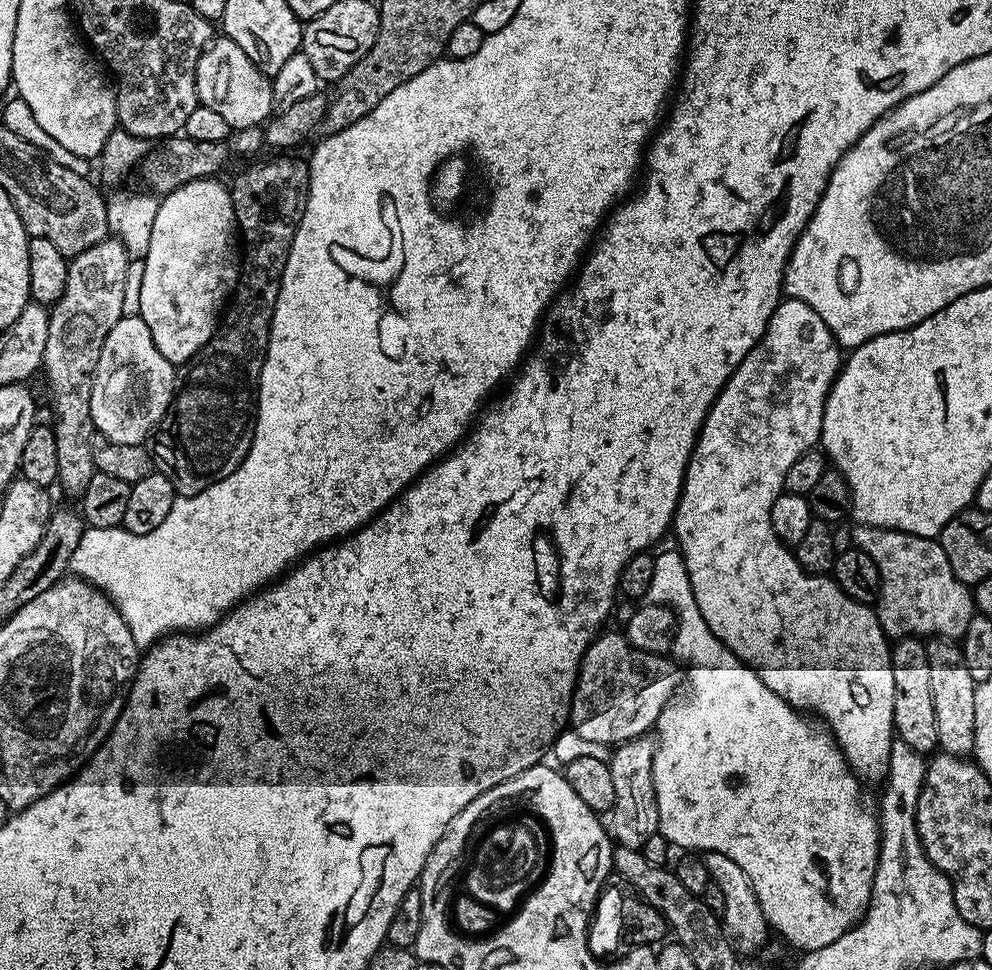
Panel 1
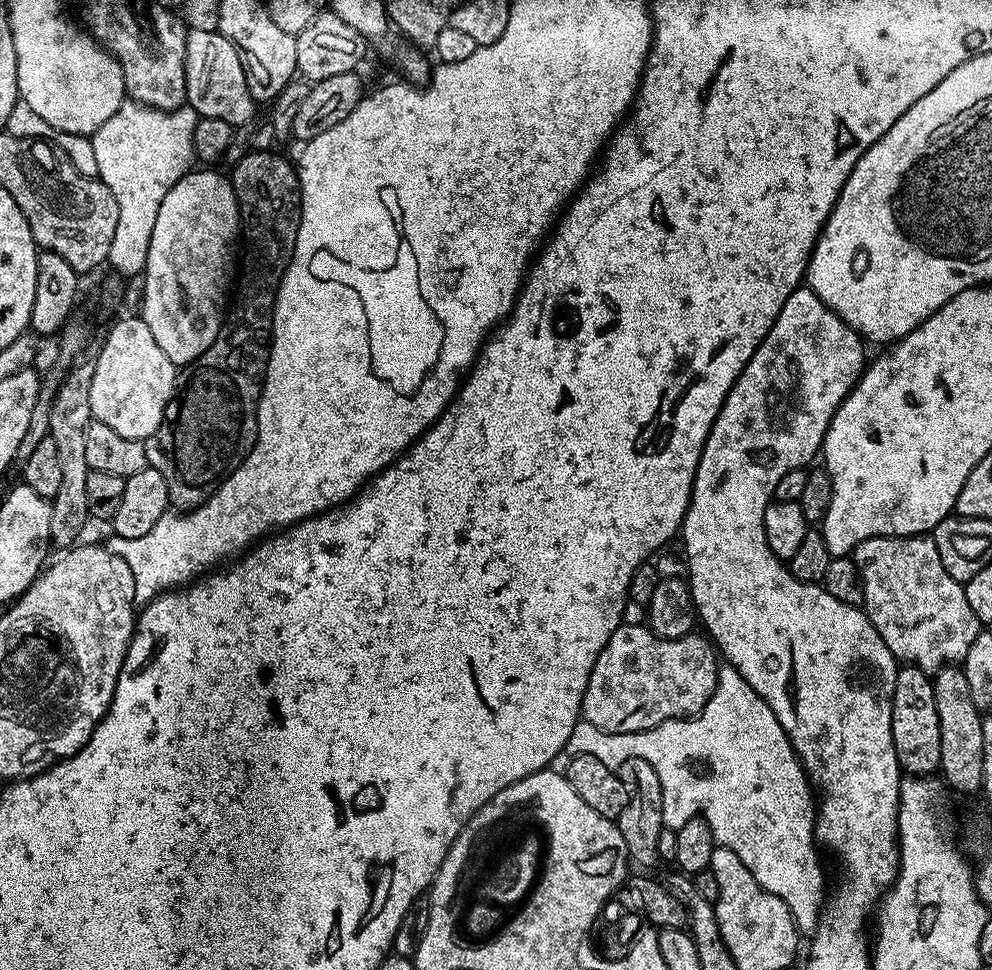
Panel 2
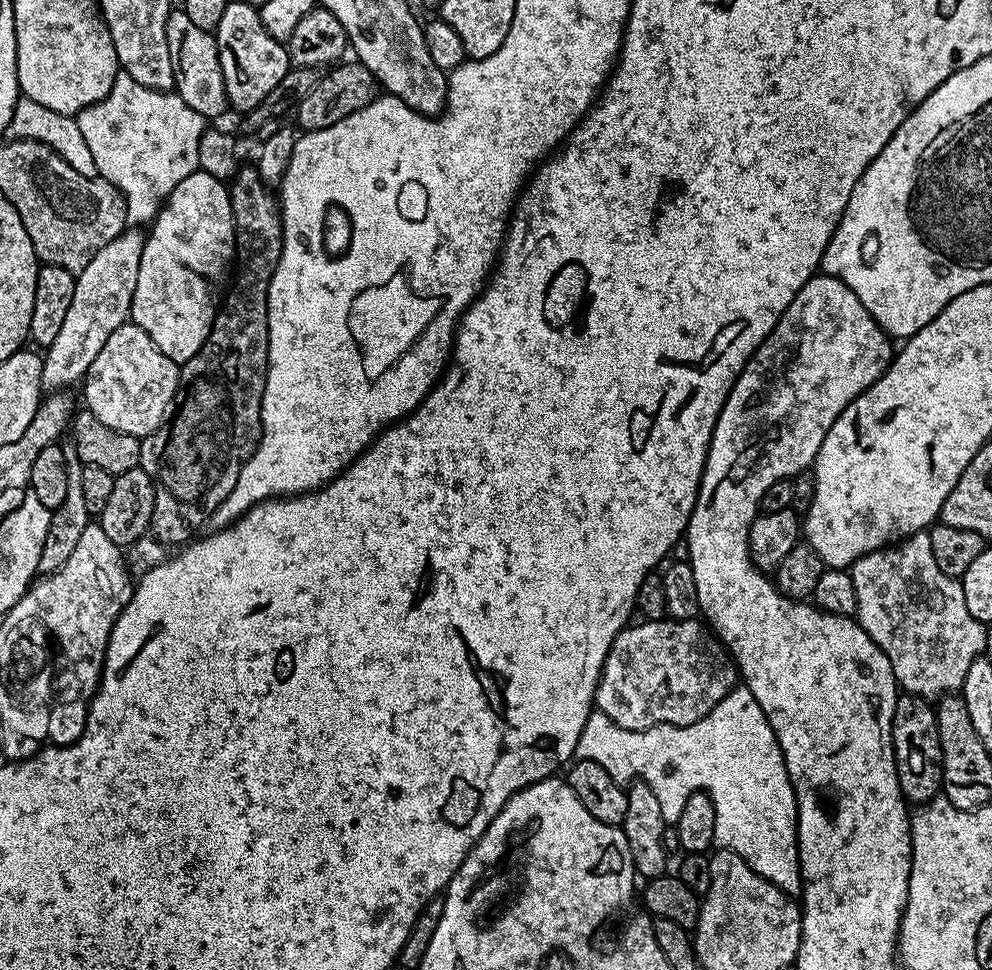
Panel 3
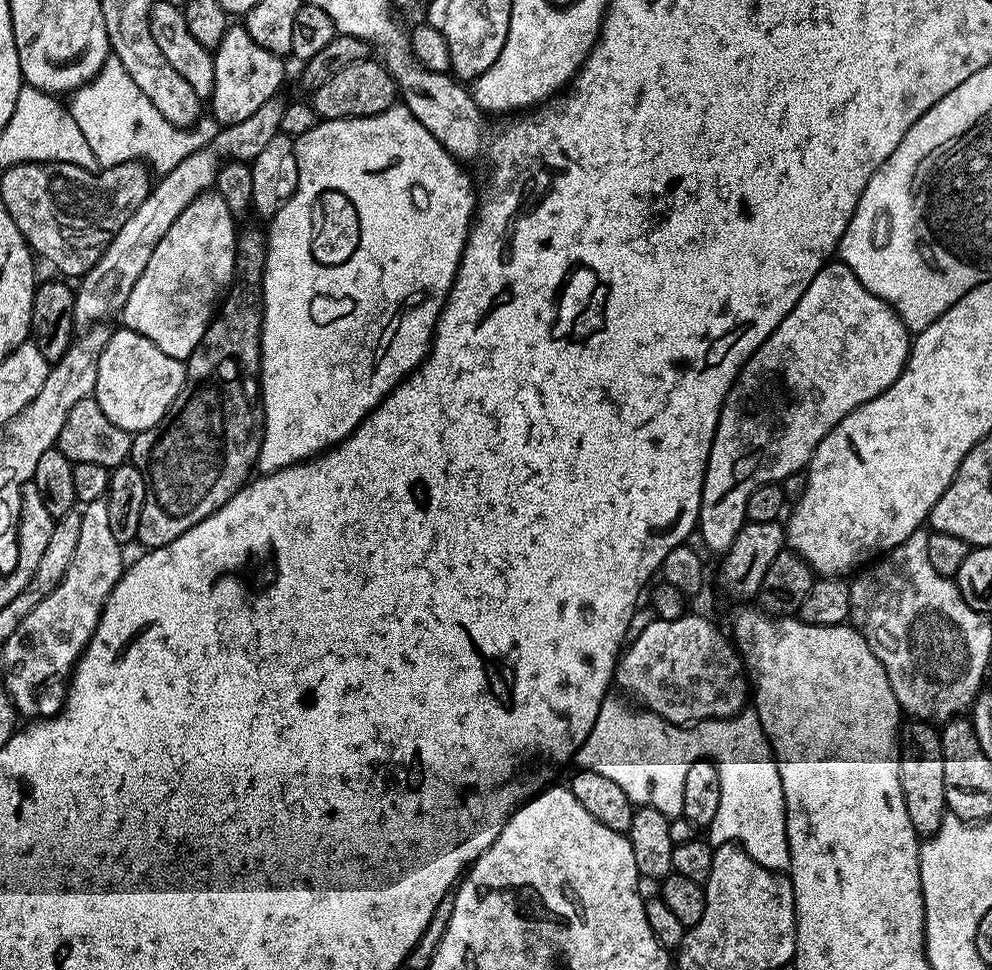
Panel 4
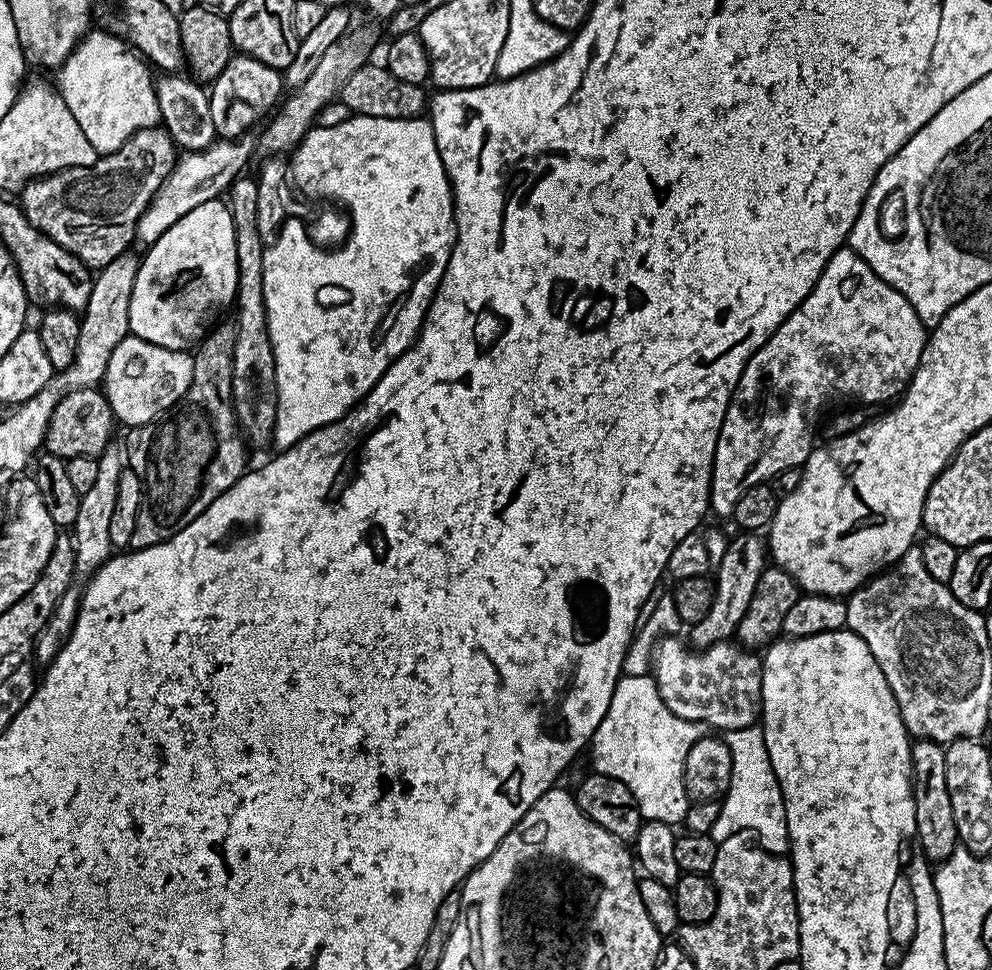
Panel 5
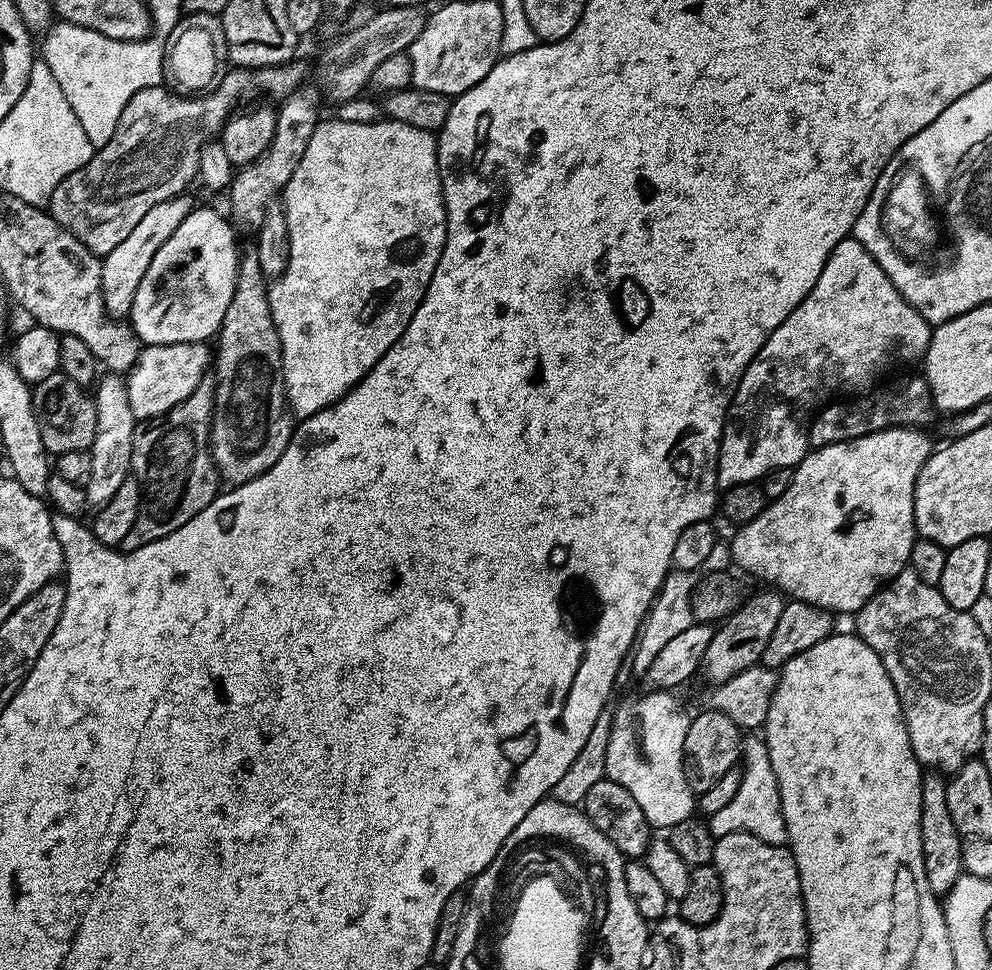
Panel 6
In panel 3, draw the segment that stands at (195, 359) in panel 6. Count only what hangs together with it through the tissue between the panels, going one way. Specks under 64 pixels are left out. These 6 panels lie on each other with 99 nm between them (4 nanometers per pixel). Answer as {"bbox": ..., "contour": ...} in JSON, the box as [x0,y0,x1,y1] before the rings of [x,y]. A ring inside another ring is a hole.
{"bbox":[86,322,180,438],"contour":[[[125,322],[106,338],[106,346],[102,346],[90,366],[86,384],[92,387],[92,396],[96,399],[86,404],[87,411],[102,418],[106,426],[114,426],[114,430],[143,438],[152,435],[166,419],[180,386],[180,369],[150,342],[146,330]]]}

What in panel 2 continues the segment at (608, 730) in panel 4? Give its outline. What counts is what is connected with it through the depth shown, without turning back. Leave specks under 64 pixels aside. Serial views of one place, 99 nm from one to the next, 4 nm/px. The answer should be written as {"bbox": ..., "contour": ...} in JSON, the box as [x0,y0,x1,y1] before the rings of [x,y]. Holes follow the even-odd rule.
{"bbox":[566,666,826,934],"contour":[[[731,666],[720,668],[720,679],[716,681],[716,689],[710,698],[710,702],[706,702],[704,709],[697,712],[694,716],[679,720],[667,720],[653,728],[647,728],[641,732],[631,732],[630,734],[603,732],[602,730],[598,730],[598,726],[590,726],[590,722],[580,719],[570,734],[566,752],[569,757],[591,754],[593,758],[598,758],[598,762],[602,762],[605,766],[610,766],[617,770],[622,766],[622,762],[626,762],[630,758],[646,758],[646,762],[650,762],[650,766],[654,766],[654,774],[658,774],[658,782],[662,782],[662,818],[664,819],[665,828],[681,828],[682,826],[686,826],[686,822],[695,820],[701,816],[710,826],[713,836],[717,838],[740,836],[740,844],[738,843],[740,857],[746,866],[746,870],[750,870],[750,874],[754,874],[758,886],[762,886],[770,894],[774,894],[786,904],[790,910],[790,914],[794,918],[796,927],[801,933],[811,934],[816,931],[816,922],[820,919],[820,913],[826,899],[826,888],[824,892],[824,868],[820,865],[819,854],[821,855],[821,853],[818,851],[816,843],[818,800],[814,795],[814,789],[808,779],[808,775],[804,772],[800,759],[796,756],[796,751],[792,749],[792,743],[786,734],[786,730],[782,730],[778,718],[774,718],[774,710],[770,710],[767,702],[748,685],[746,678],[742,678],[742,674],[738,674],[738,670],[734,670]]]}

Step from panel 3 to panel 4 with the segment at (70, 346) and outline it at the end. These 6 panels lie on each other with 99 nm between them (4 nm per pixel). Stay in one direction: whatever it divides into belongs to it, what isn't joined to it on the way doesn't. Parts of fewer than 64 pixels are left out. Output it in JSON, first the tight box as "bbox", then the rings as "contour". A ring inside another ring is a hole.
{"bbox":[74,98,284,330],"contour":[[[273,98],[262,102],[250,118],[243,122],[234,122],[219,129],[213,135],[212,142],[204,148],[199,148],[174,166],[174,170],[163,173],[160,180],[151,185],[146,199],[130,218],[118,230],[118,234],[105,246],[100,253],[98,262],[90,271],[84,273],[75,289],[76,301],[74,302],[75,327],[83,330],[91,328],[94,324],[111,321],[111,316],[123,313],[124,304],[130,298],[130,290],[134,290],[134,282],[142,278],[142,270],[146,270],[146,262],[150,262],[150,254],[158,242],[174,226],[178,214],[190,206],[194,198],[209,191],[215,185],[216,175],[220,169],[222,158],[229,160],[242,160],[251,162],[258,158],[259,152],[270,142],[270,138],[281,135],[280,123],[284,120],[284,104],[280,98]]]}

